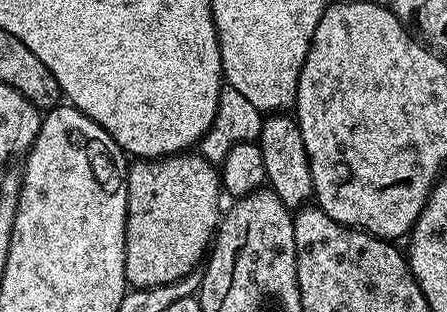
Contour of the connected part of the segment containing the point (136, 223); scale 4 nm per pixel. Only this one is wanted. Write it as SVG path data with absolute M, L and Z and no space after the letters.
M172 154L158 158L135 158L130 161L127 170L127 245L125 246L125 274L127 283L132 289L164 288L167 284L176 284L179 280L186 280L192 275L195 267L198 269L204 263L209 249L212 247L216 231L221 219L219 208L219 192L221 196L221 176L216 165L200 154Z

